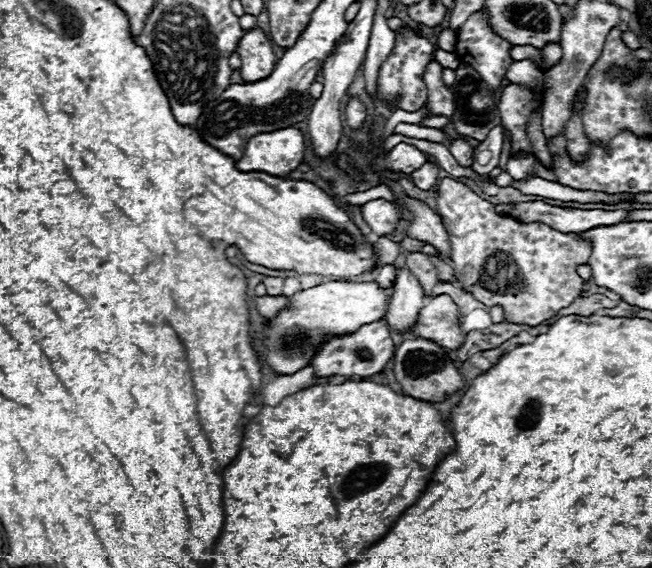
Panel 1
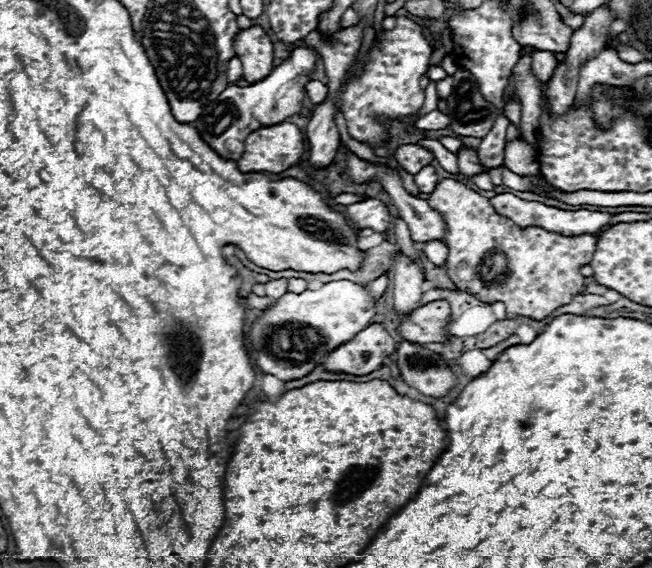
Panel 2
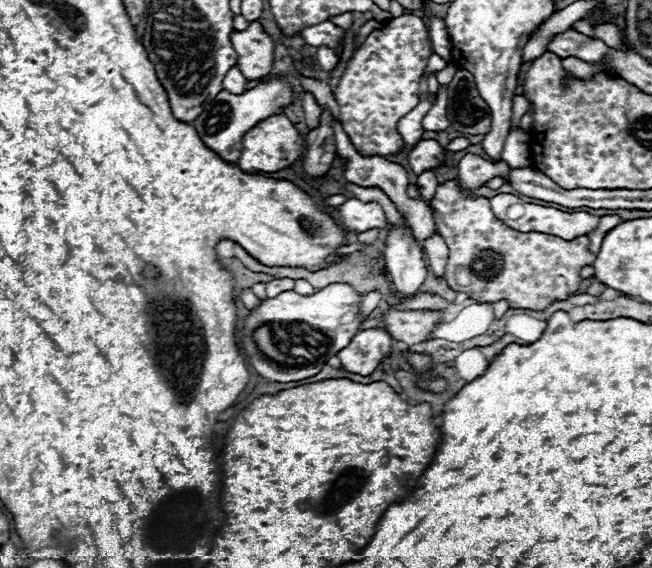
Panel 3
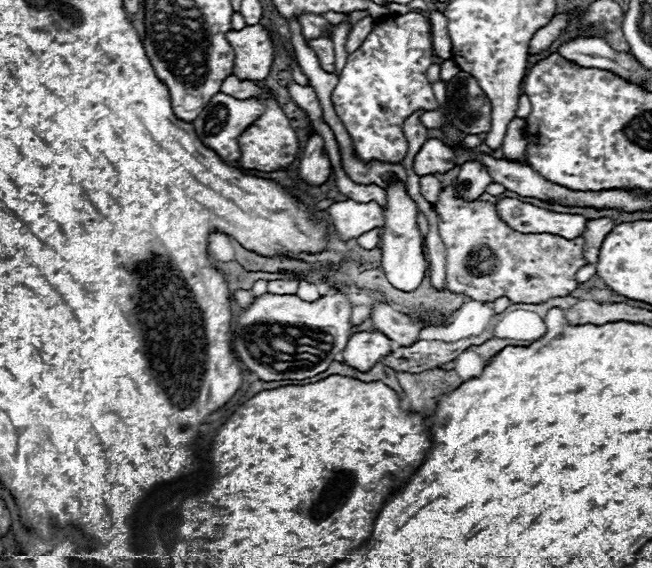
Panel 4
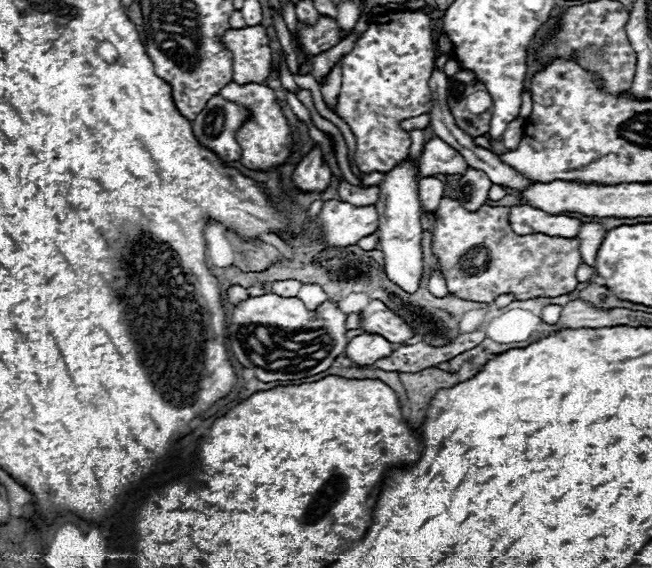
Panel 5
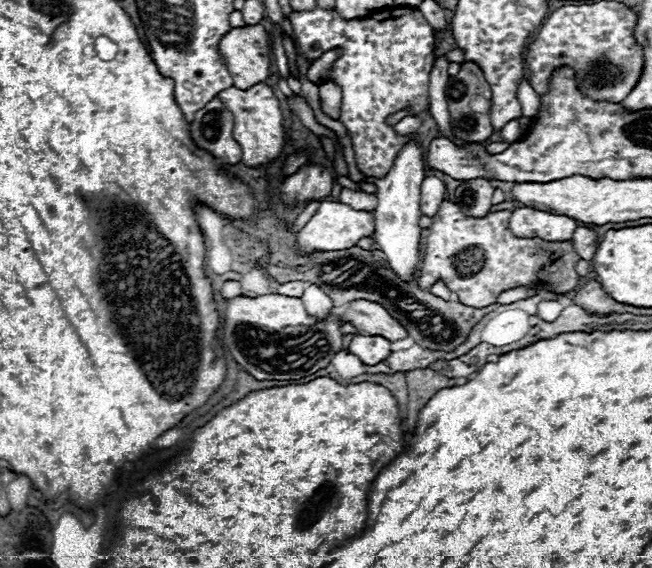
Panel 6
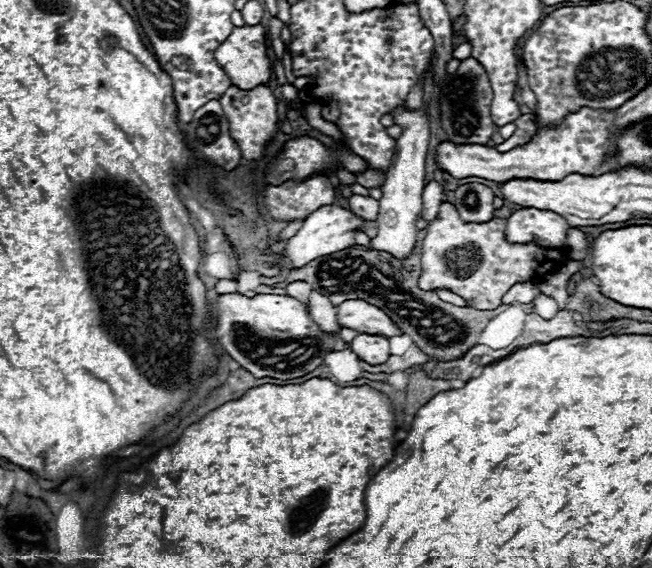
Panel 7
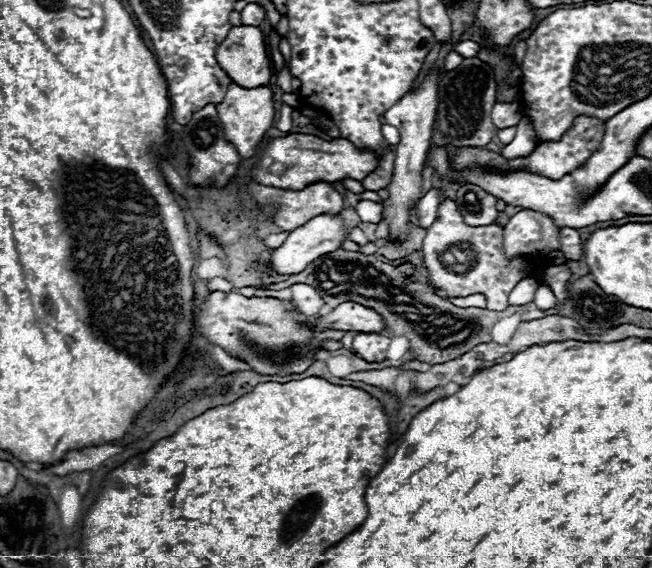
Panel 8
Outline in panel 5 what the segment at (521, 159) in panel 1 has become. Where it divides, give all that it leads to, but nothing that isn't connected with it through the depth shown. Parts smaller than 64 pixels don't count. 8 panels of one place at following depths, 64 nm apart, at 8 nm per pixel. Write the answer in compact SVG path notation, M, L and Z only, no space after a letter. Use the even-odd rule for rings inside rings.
M516 118L516 120L512 120L512 122L508 124L506 132L502 134L502 142L504 142L506 150L516 148L516 146L520 144L520 140L522 140L522 136L524 136L524 126L526 126L526 120L524 120L524 118Z

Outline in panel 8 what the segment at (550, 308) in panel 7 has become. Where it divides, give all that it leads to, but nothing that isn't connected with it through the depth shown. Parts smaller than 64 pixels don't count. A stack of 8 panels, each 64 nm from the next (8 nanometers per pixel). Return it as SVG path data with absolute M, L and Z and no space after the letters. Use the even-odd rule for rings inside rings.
M538 284L534 294L534 304L538 310L550 310L556 304L556 296L548 284Z

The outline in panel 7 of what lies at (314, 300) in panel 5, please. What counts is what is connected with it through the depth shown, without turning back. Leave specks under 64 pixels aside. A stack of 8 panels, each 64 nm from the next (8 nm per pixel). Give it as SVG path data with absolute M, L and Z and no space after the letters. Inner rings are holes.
M312 290L310 296L310 316L312 320L324 330L324 332L332 332L332 334L340 334L340 326L336 324L334 316L336 316L336 308L326 300L326 296L322 296L318 290Z

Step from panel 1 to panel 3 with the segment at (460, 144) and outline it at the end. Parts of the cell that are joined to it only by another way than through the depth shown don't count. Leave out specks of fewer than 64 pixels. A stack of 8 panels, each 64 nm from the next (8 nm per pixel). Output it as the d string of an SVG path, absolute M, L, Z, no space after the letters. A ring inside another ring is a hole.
M466 154L458 164L458 180L460 180L458 184L464 192L474 192L474 190L482 188L494 176L506 176L508 170L510 168L506 162L492 164L480 156Z

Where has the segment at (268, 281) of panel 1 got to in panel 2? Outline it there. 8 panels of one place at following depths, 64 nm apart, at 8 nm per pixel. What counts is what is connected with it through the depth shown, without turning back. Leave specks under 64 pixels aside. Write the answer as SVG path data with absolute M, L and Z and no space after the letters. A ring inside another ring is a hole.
M286 278L270 280L270 282L266 282L266 296L278 298L278 296L282 296L286 292L286 288L288 288L288 280Z

